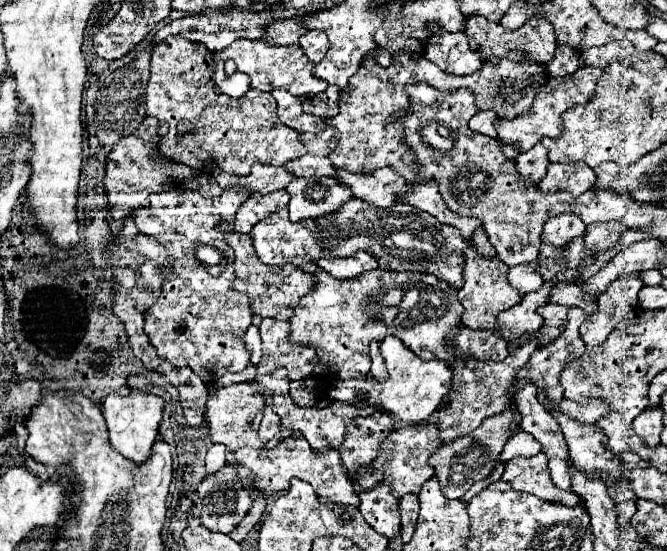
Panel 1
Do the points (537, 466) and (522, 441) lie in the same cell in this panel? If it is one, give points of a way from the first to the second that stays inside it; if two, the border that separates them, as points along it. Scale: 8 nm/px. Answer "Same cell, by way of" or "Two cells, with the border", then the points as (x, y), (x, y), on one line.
Two cells, with the border (504, 464), (517, 457), (529, 458), (532, 456), (536, 456), (536, 454), (539, 454), (541, 451)

